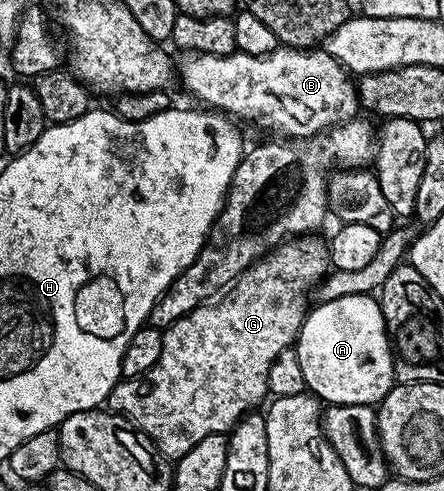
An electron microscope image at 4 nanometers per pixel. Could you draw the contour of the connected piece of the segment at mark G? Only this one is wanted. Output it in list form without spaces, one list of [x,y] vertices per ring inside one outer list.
[[[319,236],[292,238],[268,250],[231,283],[226,293],[193,308],[193,312],[167,327],[163,331],[161,360],[157,360],[147,374],[120,380],[113,392],[109,392],[106,409],[112,414],[123,415],[138,430],[145,432],[164,458],[178,460],[193,448],[193,444],[201,444],[205,436],[227,434],[243,417],[259,405],[262,407],[268,397],[267,381],[273,360],[294,347],[299,329],[307,319],[307,297],[312,297],[313,291],[332,269],[328,243],[315,237]]]

